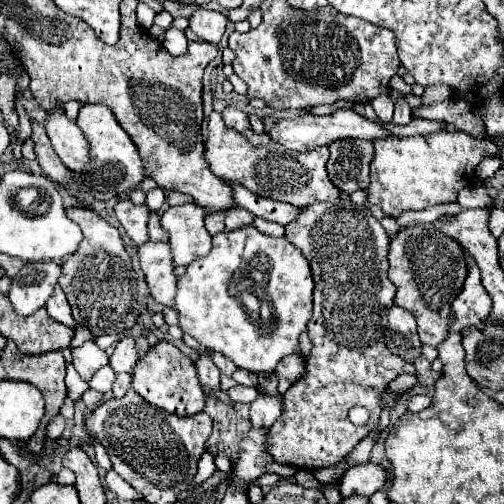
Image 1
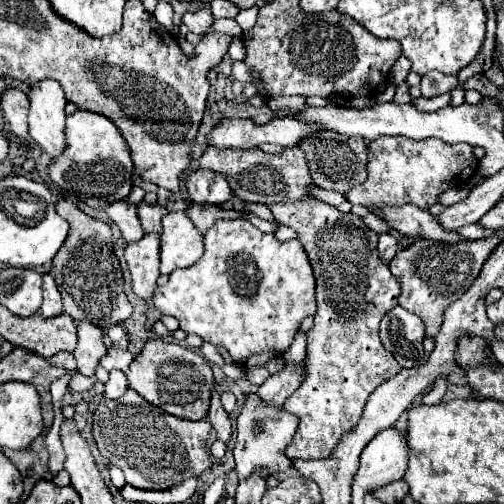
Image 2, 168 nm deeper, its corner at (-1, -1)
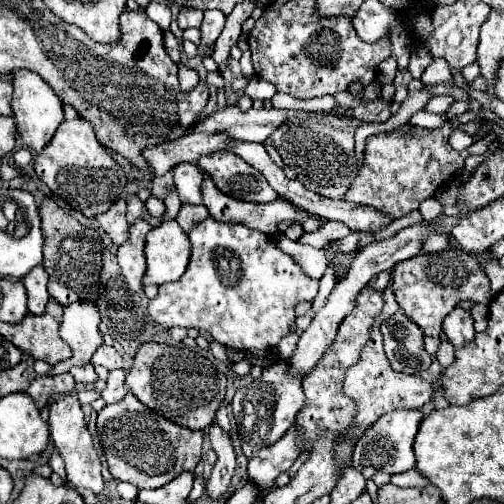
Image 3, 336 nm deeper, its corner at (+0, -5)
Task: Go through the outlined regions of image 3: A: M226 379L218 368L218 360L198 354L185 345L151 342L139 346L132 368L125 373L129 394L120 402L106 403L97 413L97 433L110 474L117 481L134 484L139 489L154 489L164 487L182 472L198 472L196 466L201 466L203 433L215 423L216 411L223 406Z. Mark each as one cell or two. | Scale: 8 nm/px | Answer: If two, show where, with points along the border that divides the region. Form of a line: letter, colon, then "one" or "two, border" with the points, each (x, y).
A: two, border (129, 393), (133, 393), (145, 405), (163, 417), (179, 425), (203, 432)

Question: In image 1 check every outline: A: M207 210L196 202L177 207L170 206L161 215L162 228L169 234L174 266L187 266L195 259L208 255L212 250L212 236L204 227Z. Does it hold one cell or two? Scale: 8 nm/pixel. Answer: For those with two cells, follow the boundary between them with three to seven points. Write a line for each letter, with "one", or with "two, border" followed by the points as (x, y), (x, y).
A: one

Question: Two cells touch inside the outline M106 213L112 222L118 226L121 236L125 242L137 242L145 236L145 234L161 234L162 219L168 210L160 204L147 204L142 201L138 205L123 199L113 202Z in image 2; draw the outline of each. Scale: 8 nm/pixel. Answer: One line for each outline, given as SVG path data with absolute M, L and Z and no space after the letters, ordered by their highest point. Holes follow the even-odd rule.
M126 199L119 200L108 206L106 213L112 222L118 226L125 242L135 243L145 236L137 213L137 205L128 202Z
M142 201L137 205L137 213L145 234L162 233L162 219L168 213L165 207L158 203L150 205Z

